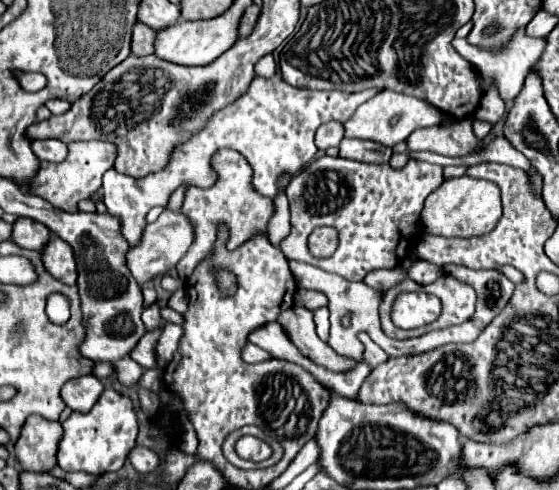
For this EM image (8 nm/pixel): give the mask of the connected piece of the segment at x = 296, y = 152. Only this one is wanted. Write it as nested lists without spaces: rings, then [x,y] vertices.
[[[254,78],[248,92],[238,98],[238,102],[222,108],[214,118],[206,124],[206,128],[190,138],[186,144],[174,150],[174,158],[166,170],[148,174],[144,178],[130,178],[126,174],[118,174],[114,168],[104,174],[102,184],[102,200],[106,210],[112,216],[120,218],[122,236],[134,248],[142,240],[142,232],[146,228],[146,214],[154,206],[166,206],[170,194],[180,184],[190,186],[212,186],[216,182],[216,172],[210,166],[210,160],[216,150],[232,148],[238,150],[248,164],[252,166],[252,186],[258,194],[266,198],[276,198],[280,194],[278,178],[282,174],[298,174],[306,164],[316,158],[318,148],[314,144],[314,132],[320,124],[330,120],[346,122],[360,104],[374,98],[380,90],[370,88],[364,92],[318,92],[318,90],[304,90],[294,88],[274,78]]]

